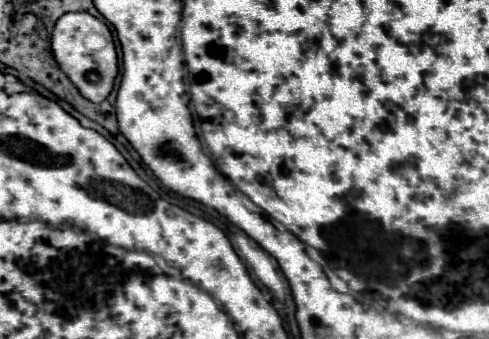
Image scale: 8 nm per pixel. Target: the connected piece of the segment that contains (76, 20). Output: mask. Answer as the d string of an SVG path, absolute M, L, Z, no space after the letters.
M68 12L60 16L52 32L52 52L62 72L84 98L90 102L102 102L112 92L114 78L118 74L118 60L112 34L104 22L88 12Z

